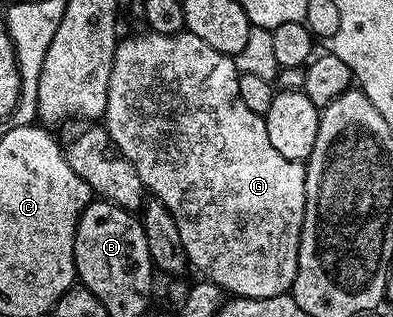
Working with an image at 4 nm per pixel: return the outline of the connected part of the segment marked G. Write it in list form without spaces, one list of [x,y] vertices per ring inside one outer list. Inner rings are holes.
[[[189,32],[181,34],[134,34],[131,38],[123,37],[118,43],[112,60],[112,76],[108,84],[108,104],[104,115],[104,125],[110,138],[116,144],[118,152],[134,165],[140,172],[140,180],[153,197],[159,198],[168,208],[168,212],[176,220],[176,228],[180,232],[180,240],[184,244],[189,265],[203,270],[205,277],[221,286],[227,295],[240,298],[271,298],[277,294],[285,294],[293,287],[294,277],[298,271],[298,245],[304,224],[304,204],[306,193],[306,167],[301,162],[288,160],[288,156],[280,156],[276,148],[272,148],[272,140],[268,140],[268,128],[263,115],[252,112],[244,100],[240,100],[238,87],[238,66],[229,54],[216,52],[216,48],[204,44],[200,36],[192,36]]]

